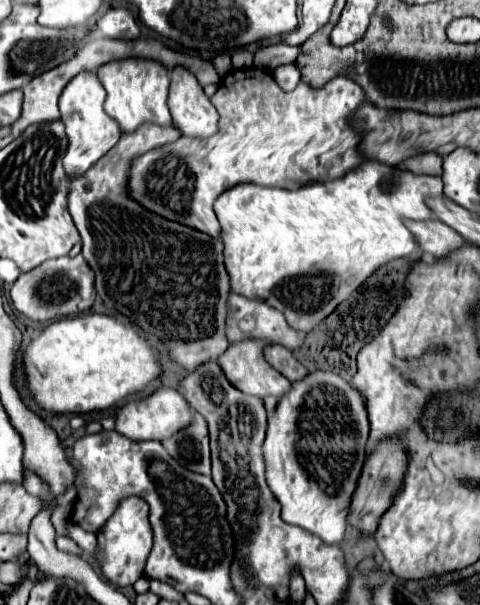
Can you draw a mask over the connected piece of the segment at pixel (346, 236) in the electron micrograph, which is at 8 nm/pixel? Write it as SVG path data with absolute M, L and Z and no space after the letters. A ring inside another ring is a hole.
M366 161L342 179L306 185L296 191L256 183L236 185L224 191L214 205L222 225L224 261L230 271L232 291L266 301L284 313L290 327L308 333L348 299L378 267L408 257L416 249L416 239L406 227L406 221L434 221L436 215L426 201L442 195L442 177L416 175L408 169L398 169L380 161Z

